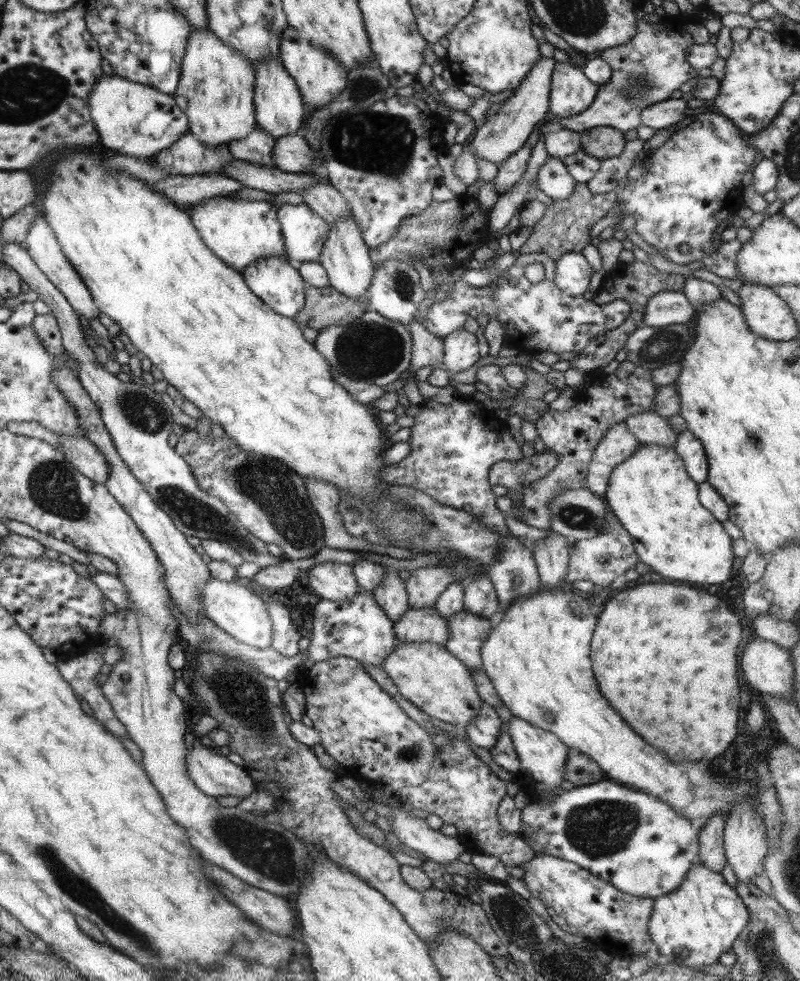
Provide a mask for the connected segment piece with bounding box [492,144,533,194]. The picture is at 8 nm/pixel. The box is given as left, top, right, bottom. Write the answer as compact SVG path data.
M526 144L506 160L495 162L492 169L492 179L497 194L504 194L510 186L514 186L516 182L521 180L527 170L532 151L533 147Z

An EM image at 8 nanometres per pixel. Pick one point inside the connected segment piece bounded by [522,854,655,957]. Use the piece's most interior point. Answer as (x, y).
(614, 923)

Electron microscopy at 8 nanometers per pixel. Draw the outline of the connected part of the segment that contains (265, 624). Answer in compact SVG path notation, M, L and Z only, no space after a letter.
M211 576L211 579L203 584L201 601L207 612L207 618L212 620L231 638L254 648L268 648L271 646L273 622L266 601L252 592L250 583L239 579L222 582Z

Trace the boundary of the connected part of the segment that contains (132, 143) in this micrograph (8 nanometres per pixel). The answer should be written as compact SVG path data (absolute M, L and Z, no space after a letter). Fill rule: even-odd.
M102 74L102 79L94 85L90 93L89 107L91 120L94 121L105 148L126 156L135 156L144 161L153 160L160 151L166 150L175 142L178 142L178 139L182 138L182 135L188 131L188 117L176 104L173 95L164 94L162 91L138 82L130 82L116 74L113 74L113 76Z

